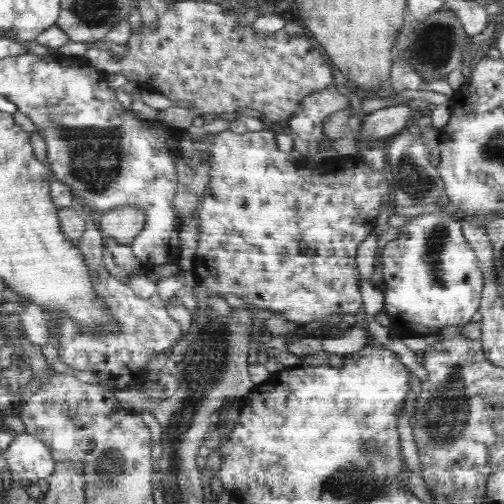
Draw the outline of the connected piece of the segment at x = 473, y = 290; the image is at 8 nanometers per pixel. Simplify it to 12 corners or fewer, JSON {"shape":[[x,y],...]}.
{"shape":[[410,216],[379,250],[400,337],[463,326],[483,274],[459,217]]}

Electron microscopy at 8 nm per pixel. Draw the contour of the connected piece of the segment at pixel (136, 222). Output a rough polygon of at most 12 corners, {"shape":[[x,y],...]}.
{"shape":[[130,205],[101,215],[104,237],[131,245],[144,211]]}

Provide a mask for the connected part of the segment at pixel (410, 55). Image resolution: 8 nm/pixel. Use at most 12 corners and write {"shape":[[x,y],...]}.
{"shape":[[454,11],[399,28],[392,59],[426,82],[463,64],[468,38]]}

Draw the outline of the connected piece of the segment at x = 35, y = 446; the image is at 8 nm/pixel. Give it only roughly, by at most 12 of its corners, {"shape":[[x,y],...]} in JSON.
{"shape":[[14,434],[3,453],[16,484],[36,484],[56,470],[50,447]]}

